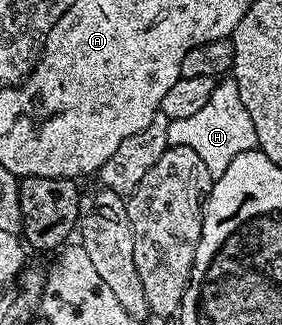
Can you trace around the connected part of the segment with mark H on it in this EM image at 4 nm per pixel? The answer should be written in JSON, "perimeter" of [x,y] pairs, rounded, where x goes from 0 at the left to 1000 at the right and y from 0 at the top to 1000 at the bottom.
{"perimeter":[[[819,240],[766,246],[759,277],[730,314],[674,363],[631,363],[596,375],[596,440],[631,449],[674,449],[716,498],[730,498],[730,523],[745,523],[755,548],[780,542],[844,486],[844,474],[890,468],[911,452],[901,412],[901,375],[887,375],[887,351],[872,326],[858,326],[858,289],[844,289],[844,265]]]}

